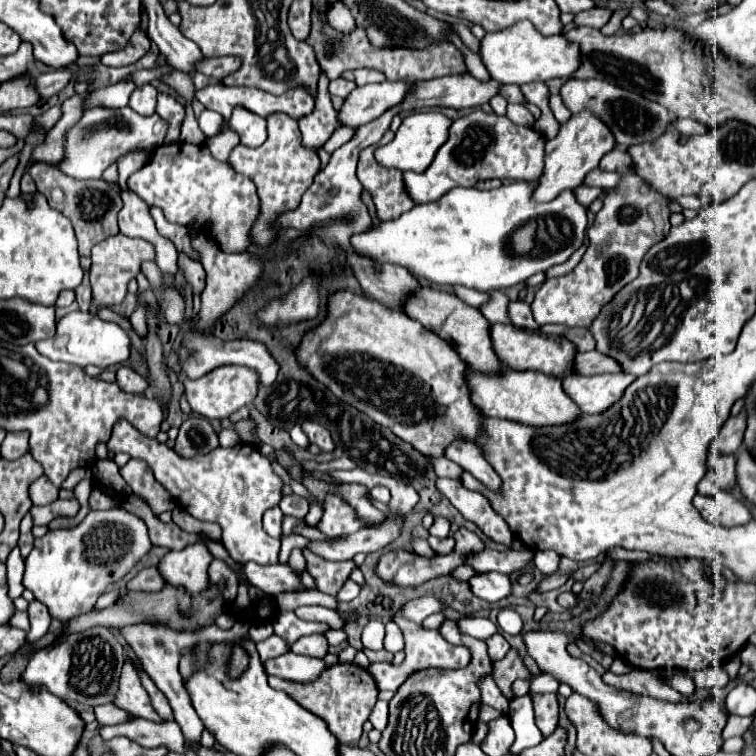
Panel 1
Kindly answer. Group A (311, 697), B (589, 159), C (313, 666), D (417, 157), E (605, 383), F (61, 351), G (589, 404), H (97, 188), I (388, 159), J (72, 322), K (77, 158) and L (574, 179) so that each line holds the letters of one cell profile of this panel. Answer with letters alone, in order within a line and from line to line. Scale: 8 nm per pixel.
A
B L
C
D I
E G
F J
H
K

